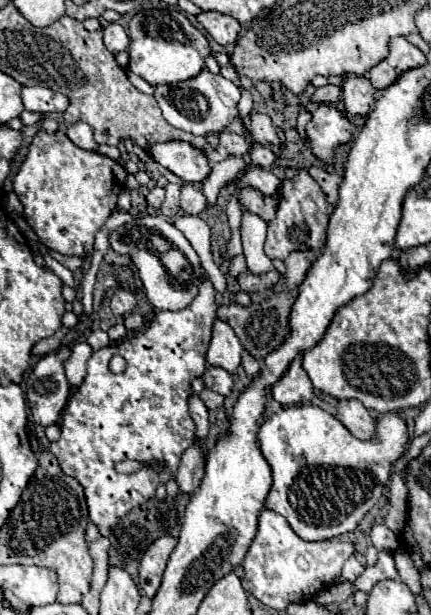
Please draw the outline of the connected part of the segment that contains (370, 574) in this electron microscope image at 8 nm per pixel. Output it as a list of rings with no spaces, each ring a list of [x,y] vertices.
[[[380,551],[378,553],[378,561],[376,565],[372,567],[366,567],[366,571],[354,581],[356,589],[364,591],[364,593],[370,593],[372,587],[378,583],[378,581],[384,581],[384,579],[398,579],[398,571],[394,567],[394,551]]]

